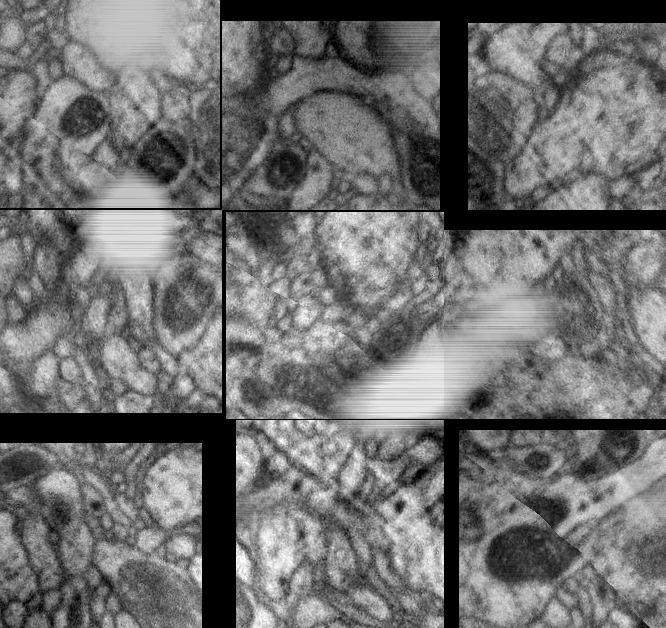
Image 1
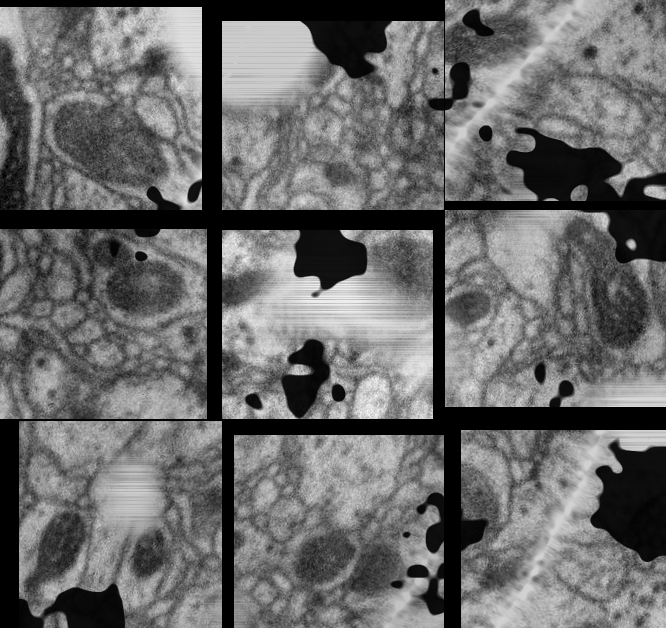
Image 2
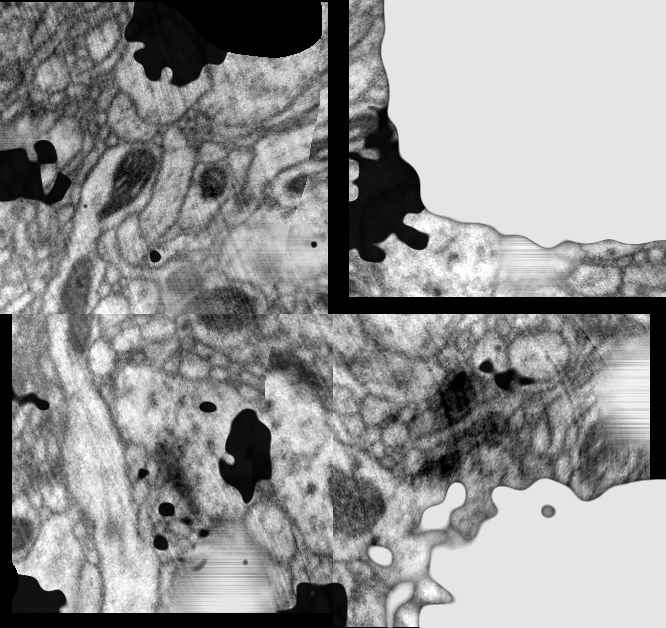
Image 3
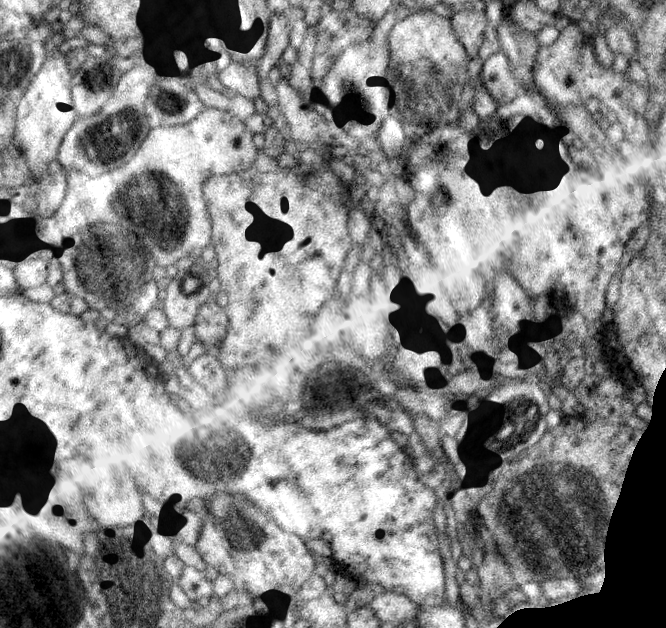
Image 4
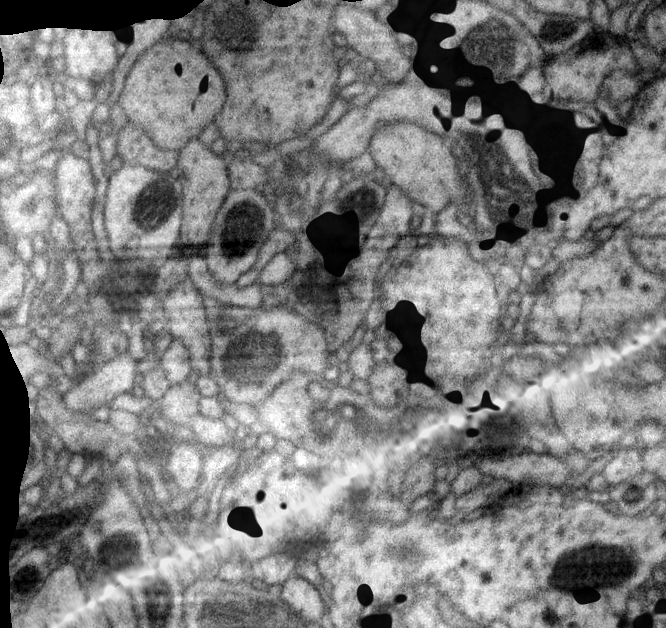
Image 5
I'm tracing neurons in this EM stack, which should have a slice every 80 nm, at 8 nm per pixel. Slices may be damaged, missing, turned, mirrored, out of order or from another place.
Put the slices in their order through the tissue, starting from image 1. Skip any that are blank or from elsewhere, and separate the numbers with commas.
1, 5, 2, 3, 4

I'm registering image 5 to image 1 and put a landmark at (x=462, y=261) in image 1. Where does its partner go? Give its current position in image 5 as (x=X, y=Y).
(x=549, y=304)

